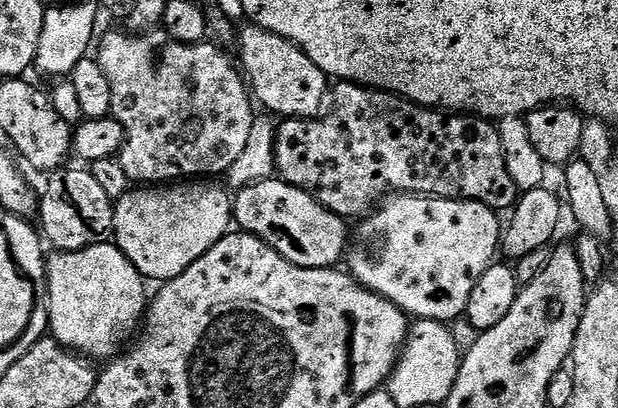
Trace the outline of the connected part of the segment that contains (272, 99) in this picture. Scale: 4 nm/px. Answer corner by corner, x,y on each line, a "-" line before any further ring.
252,23
246,26
246,29
242,33
240,30
239,33
239,65
247,78
252,96
259,105
261,100
261,105
265,108
262,110
281,119
318,116
331,93
330,78
326,77
322,69
315,67
315,63
311,63
304,49
298,47
294,41
283,39
283,35
275,35

